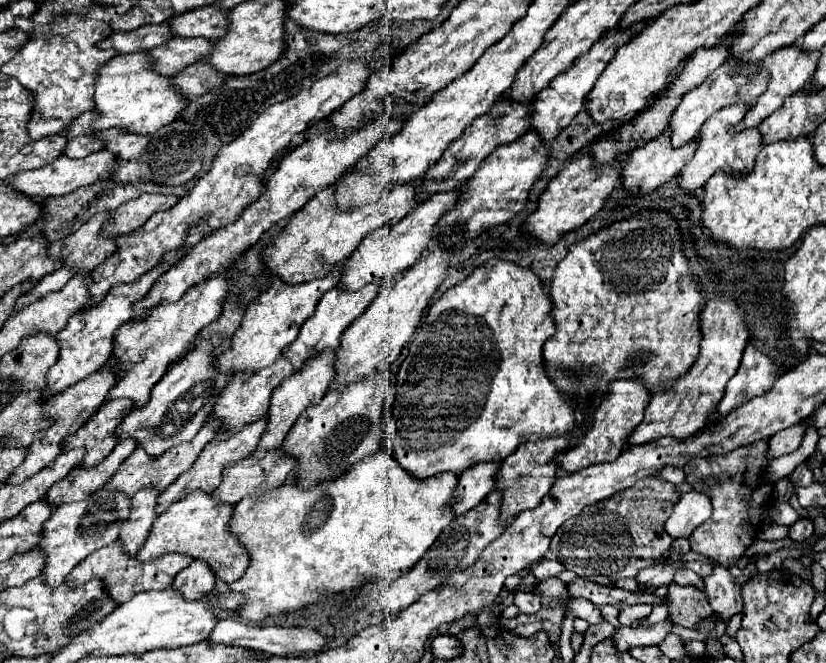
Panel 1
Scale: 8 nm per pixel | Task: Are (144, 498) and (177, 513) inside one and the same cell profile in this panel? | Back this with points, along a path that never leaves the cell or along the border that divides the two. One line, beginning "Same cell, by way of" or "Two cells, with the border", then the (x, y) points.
Two cells, with the border (136, 556), (139, 549), (145, 545), (145, 541), (149, 538), (149, 533), (153, 528), (153, 523), (157, 520), (158, 514)

